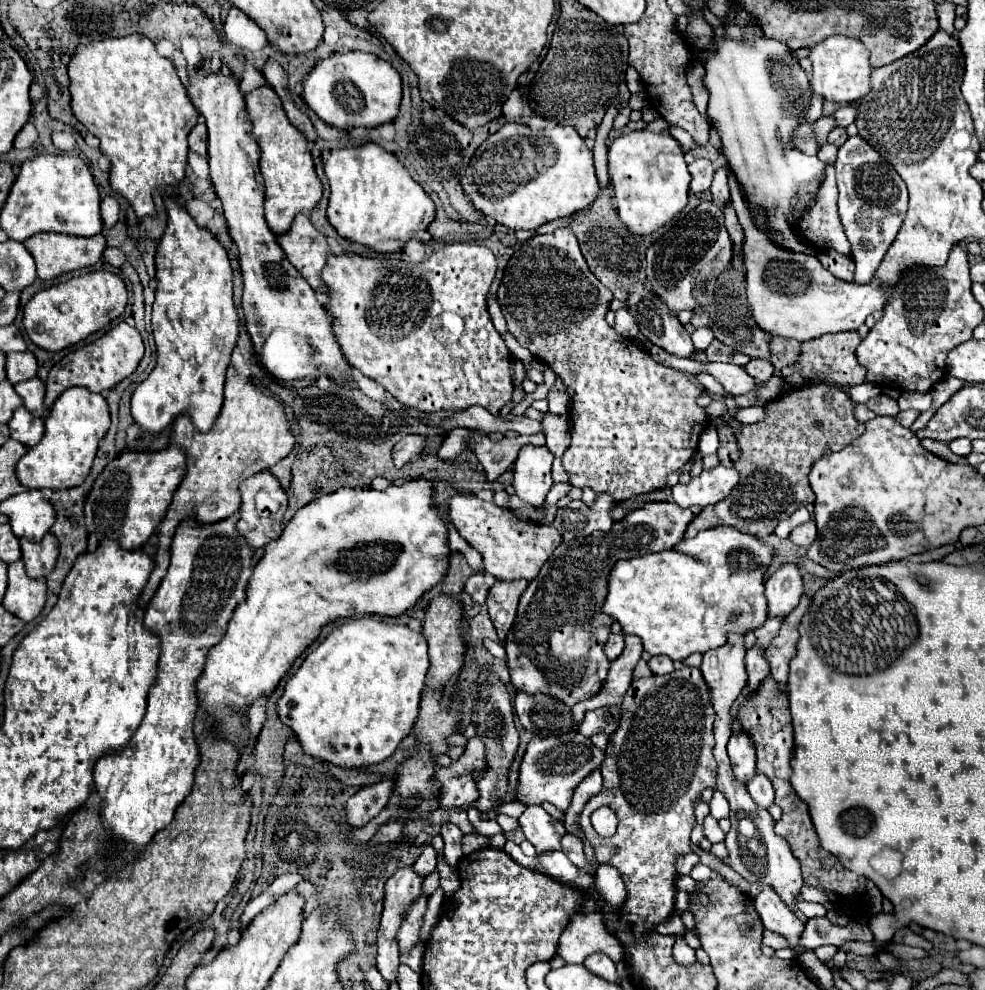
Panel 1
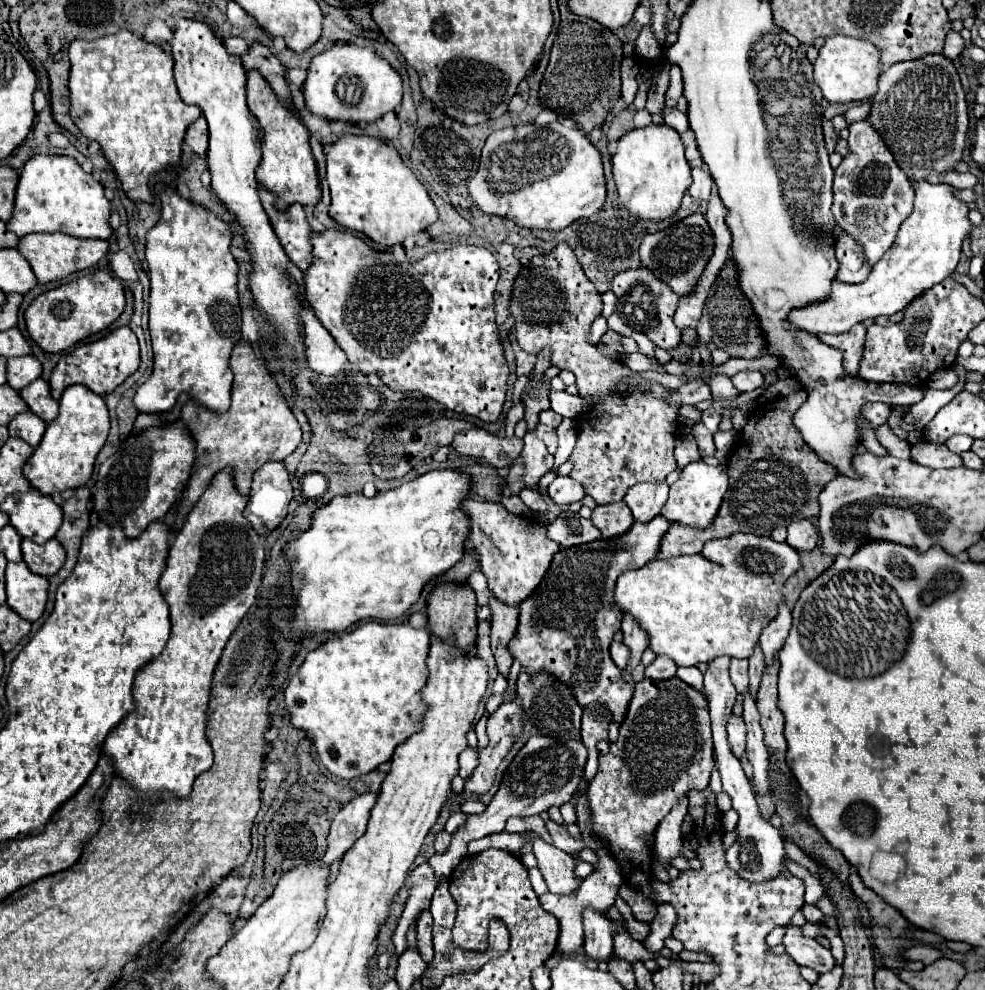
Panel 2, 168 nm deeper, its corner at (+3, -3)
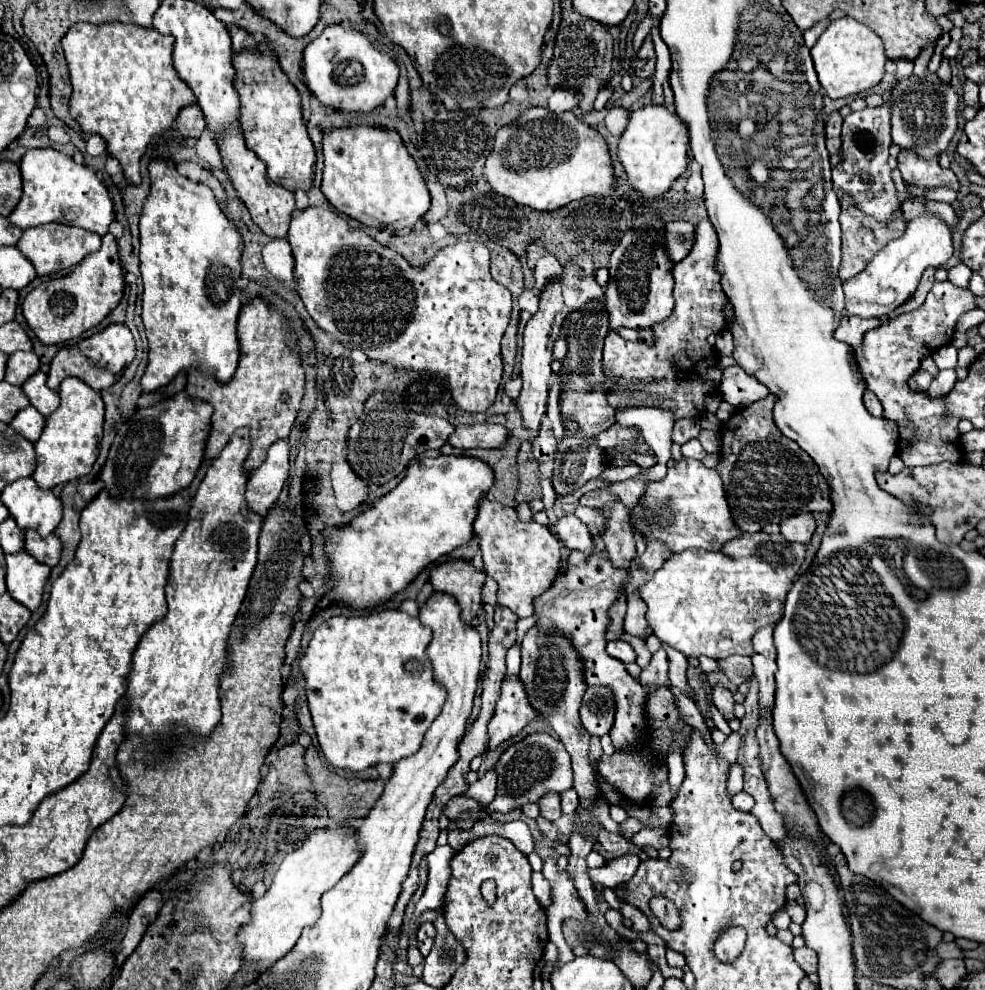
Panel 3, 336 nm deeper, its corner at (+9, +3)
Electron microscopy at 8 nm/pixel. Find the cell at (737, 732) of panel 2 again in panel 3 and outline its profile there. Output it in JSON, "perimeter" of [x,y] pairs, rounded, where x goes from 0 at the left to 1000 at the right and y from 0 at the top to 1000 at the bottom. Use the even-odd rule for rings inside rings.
{"perimeter":[[[726,693],[726,695],[724,695],[724,711],[726,711],[728,717],[736,723],[738,729],[746,725],[746,721],[744,721],[746,709],[744,709],[744,703],[742,703],[742,699],[740,699],[738,695],[734,695],[734,693]]]}

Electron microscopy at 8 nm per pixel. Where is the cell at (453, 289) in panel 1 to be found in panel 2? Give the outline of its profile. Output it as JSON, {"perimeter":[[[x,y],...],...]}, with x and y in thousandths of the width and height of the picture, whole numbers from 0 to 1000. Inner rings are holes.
{"perimeter":[[[332,230],[328,234],[316,234],[316,248],[318,248],[318,263],[316,263],[316,269],[308,275],[310,301],[312,301],[314,309],[318,311],[320,319],[336,335],[336,339],[342,343],[346,354],[352,358],[354,366],[364,376],[383,378],[389,384],[389,388],[395,390],[397,394],[405,394],[405,396],[423,394],[429,400],[436,400],[436,402],[448,406],[456,414],[462,414],[462,416],[474,418],[474,420],[482,420],[482,422],[486,422],[490,426],[505,426],[505,422],[509,420],[511,408],[513,408],[517,370],[515,370],[513,360],[511,360],[511,347],[507,343],[505,325],[503,325],[501,295],[503,295],[503,287],[507,283],[507,267],[505,267],[503,259],[494,251],[466,246],[462,251],[454,251],[454,253],[448,253],[448,255],[438,255],[431,261],[421,263],[421,265],[403,265],[403,263],[399,263],[397,257],[383,255],[381,251],[377,251],[371,242],[366,242],[358,234],[346,234],[346,232],[340,232],[340,230]]]}

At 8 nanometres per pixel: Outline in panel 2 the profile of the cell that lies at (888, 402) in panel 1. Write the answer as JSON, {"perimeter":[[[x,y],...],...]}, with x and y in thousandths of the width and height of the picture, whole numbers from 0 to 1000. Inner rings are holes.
{"perimeter":[[[880,406],[876,410],[876,420],[884,426],[886,432],[890,432],[894,428],[901,428],[901,424],[905,420],[905,412],[896,406]]]}

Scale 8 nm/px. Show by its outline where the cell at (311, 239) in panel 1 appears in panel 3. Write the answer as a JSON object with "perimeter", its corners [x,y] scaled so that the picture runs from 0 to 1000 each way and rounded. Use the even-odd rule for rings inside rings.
{"perimeter":[[[230,135],[230,139],[226,139],[226,143],[222,143],[222,152],[224,152],[226,168],[228,168],[230,176],[235,178],[245,202],[253,210],[257,224],[275,240],[291,240],[295,216],[299,214],[297,194],[283,188],[283,186],[279,186],[271,178],[267,164],[255,152],[251,152],[249,141],[247,141],[245,135]]]}

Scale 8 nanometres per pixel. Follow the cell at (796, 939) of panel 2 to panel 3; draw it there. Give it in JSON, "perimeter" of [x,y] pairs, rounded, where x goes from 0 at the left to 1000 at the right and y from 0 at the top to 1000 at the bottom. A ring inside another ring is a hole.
{"perimeter":[[[815,956],[815,958],[807,958],[805,964],[807,964],[807,972],[809,972],[819,984],[829,982],[829,964],[827,964],[827,960]]]}

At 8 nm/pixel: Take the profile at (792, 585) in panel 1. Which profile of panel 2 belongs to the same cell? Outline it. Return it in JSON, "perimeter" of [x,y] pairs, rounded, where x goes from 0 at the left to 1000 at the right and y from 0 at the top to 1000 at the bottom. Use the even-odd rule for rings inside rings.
{"perimeter":[[[793,610],[791,612],[791,622],[781,632],[775,634],[773,644],[771,644],[771,653],[777,661],[777,671],[779,673],[787,669],[787,663],[793,657],[801,636],[803,636],[803,616],[797,610]]]}

